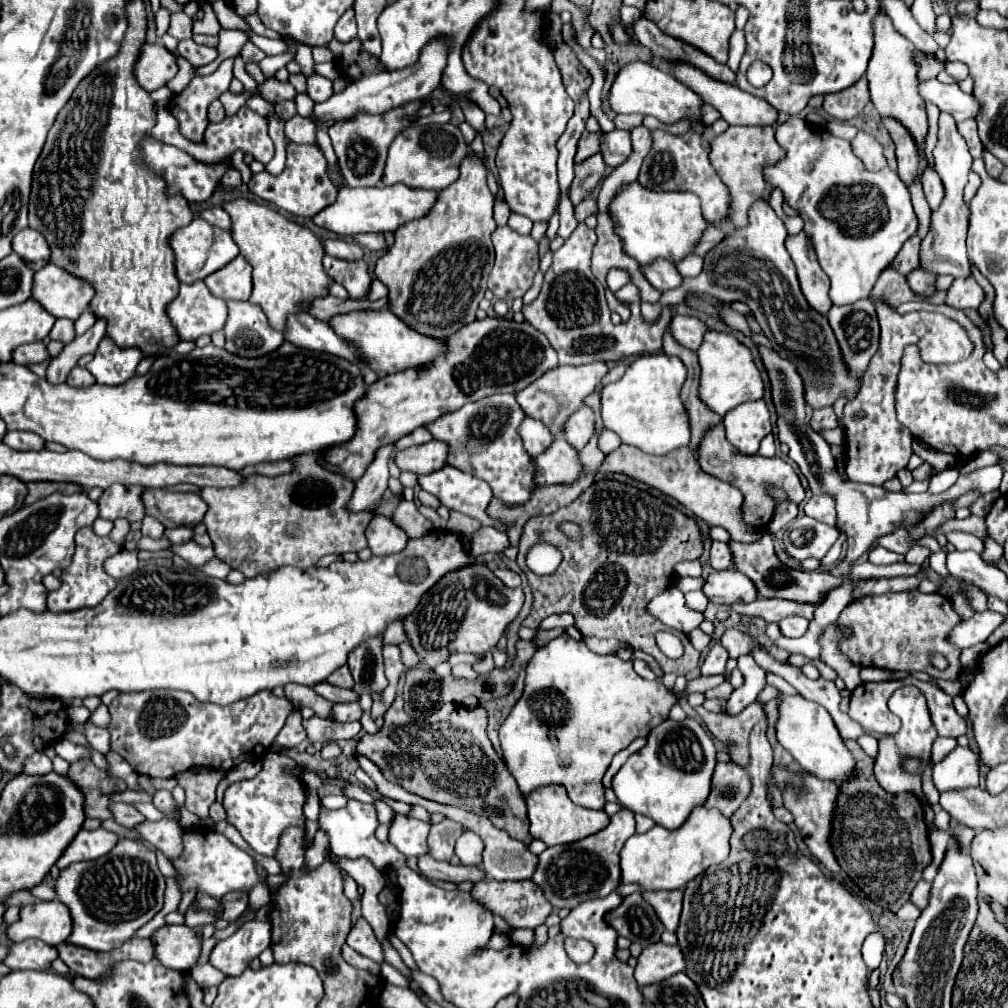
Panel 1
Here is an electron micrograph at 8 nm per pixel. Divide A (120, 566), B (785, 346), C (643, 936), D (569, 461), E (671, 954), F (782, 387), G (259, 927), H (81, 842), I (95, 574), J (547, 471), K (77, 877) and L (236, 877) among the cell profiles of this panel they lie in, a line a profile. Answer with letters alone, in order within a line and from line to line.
A
B
C
D J
E
F
G
H
I
K
L

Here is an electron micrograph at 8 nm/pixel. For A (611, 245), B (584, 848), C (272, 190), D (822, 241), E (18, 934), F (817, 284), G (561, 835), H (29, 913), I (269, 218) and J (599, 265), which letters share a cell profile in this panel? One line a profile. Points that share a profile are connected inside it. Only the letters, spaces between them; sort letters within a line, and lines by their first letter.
A J
B
C
D
E H
F
G
I

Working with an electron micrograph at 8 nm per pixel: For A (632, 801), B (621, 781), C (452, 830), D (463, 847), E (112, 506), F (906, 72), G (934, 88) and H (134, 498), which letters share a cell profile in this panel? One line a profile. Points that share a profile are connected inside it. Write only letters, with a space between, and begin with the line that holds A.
A B
C
D
E H
F
G

